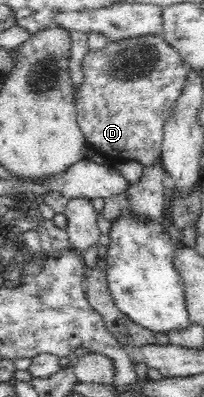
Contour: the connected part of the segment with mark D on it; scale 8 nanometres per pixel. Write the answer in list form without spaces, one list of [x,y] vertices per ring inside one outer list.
[[[145,35],[115,43],[107,42],[101,50],[87,52],[84,58],[82,74],[85,81],[74,96],[78,125],[88,146],[106,158],[120,154],[121,158],[127,157],[144,167],[155,165],[162,153],[164,126],[171,108],[188,84],[188,70],[180,55],[162,35]]]

